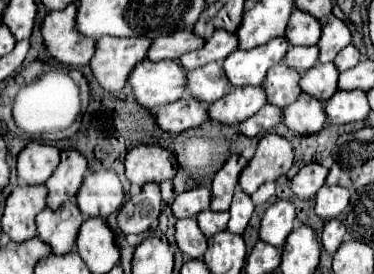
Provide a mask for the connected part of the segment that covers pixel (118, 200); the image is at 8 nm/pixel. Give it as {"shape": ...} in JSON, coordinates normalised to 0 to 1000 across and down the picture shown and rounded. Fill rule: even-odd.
{"shape":[[[307,624],[238,631],[206,712],[206,748],[227,792],[291,792],[329,748],[329,682]]]}

